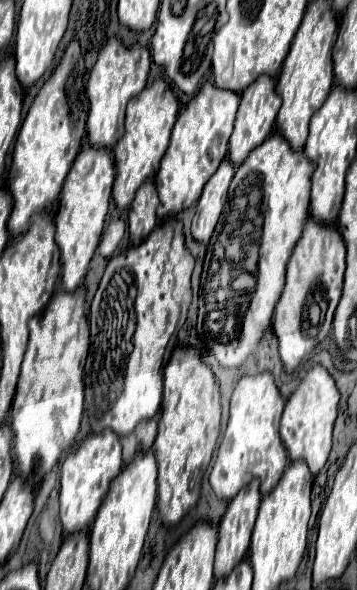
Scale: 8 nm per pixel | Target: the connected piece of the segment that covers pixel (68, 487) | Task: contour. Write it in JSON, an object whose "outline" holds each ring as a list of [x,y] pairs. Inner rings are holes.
{"outline":[[[105,430],[101,434],[91,434],[83,440],[83,444],[71,452],[61,468],[61,524],[65,534],[75,534],[81,530],[87,530],[95,516],[97,510],[109,492],[109,484],[113,478],[119,476],[123,470],[123,458],[121,458],[121,442],[119,436],[113,430]]]}

